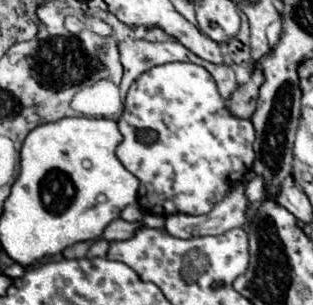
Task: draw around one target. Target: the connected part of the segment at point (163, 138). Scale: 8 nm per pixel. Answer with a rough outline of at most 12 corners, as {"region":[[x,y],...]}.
{"region":[[170,62],[128,90],[116,156],[150,214],[208,214],[252,122]]}

